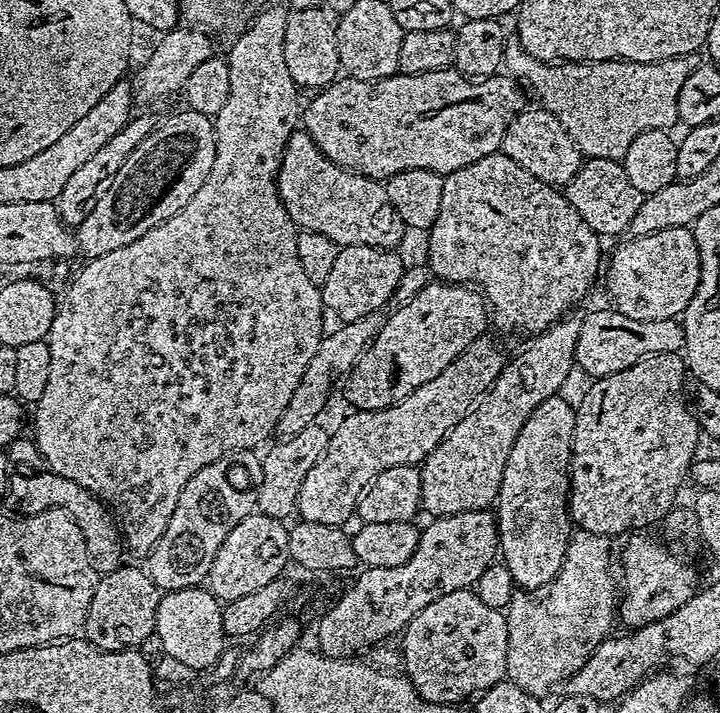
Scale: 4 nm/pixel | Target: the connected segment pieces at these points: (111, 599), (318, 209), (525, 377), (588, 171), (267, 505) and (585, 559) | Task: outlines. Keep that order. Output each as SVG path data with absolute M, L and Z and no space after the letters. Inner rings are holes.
M116 566L96 581L94 598L90 598L90 610L86 610L83 635L94 646L107 652L127 648L139 649L143 640L152 640L156 631L158 606L162 595L151 576L143 567Z
M306 131L293 132L286 142L276 175L276 189L282 198L282 206L286 206L286 214L290 214L297 229L326 234L330 242L341 248L374 246L396 250L401 247L400 239L406 235L402 218L398 218L398 210L394 210L394 202L390 202L384 184L326 158Z
M573 310L544 332L531 337L525 343L528 345L524 352L505 363L491 390L425 458L420 466L420 501L421 509L428 512L429 517L485 511L495 503L510 449L526 419L546 398L557 395L569 383L584 318L583 311Z
M610 158L585 159L578 174L574 174L574 178L566 185L566 195L570 206L582 214L590 230L594 230L601 238L616 236L619 232L627 233L630 222L634 222L634 214L638 214L638 206L642 206L645 197L645 193L630 186L630 178L623 163Z
M317 422L315 424L311 424L310 426L306 426L306 430L301 430L299 434L294 434L293 436L285 436L283 438L277 439L275 442L276 445L273 446L272 449L269 450L268 453L263 453L262 456L262 486L258 486L258 502L256 503L256 512L262 516L269 516L270 518L274 518L275 520L279 520L281 522L287 521L288 515L293 515L296 512L296 503L298 502L298 494L302 490L302 482L306 479L306 474L310 474L310 470L314 467L314 462L318 462L318 458L322 458L322 454L326 454L326 446L328 445L328 437L330 435L329 429L326 427L323 428L323 423Z
M573 531L562 570L543 589L542 595L532 590L511 593L506 605L508 618L508 649L506 650L507 679L522 686L531 696L547 697L551 688L559 689L582 662L602 641L613 635L612 623L618 620L618 580L614 575L614 552L609 537L595 536L589 532Z

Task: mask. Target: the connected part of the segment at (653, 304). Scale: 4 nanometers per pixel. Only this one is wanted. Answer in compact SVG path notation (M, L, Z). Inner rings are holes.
M668 227L666 230L660 230L655 234L633 237L626 240L612 256L610 266L606 268L606 276L608 272L608 292L613 302L611 304L613 309L622 313L626 318L632 318L635 321L664 321L677 319L680 315L683 315L686 306L689 304L690 299L694 296L694 292L697 290L698 278L700 277L700 259L698 258L698 246L697 240L694 238L691 229L689 227Z

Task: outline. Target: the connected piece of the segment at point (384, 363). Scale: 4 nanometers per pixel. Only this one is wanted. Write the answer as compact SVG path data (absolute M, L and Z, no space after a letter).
M430 282L412 300L405 300L399 305L397 312L391 311L382 330L376 332L371 344L359 358L351 372L347 373L348 400L353 409L361 412L382 410L402 402L406 394L418 390L418 386L426 386L430 378L438 378L458 354L462 354L477 338L485 335L490 328L490 309L485 301L484 293L467 284L450 284L447 282Z

